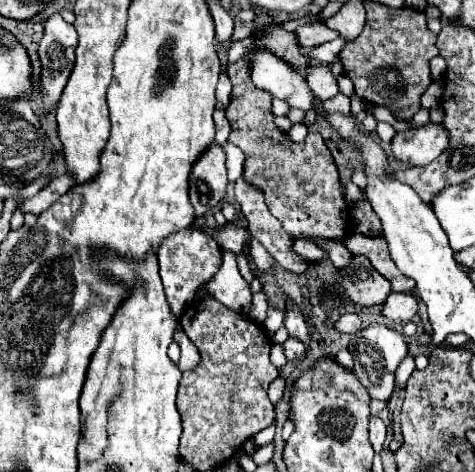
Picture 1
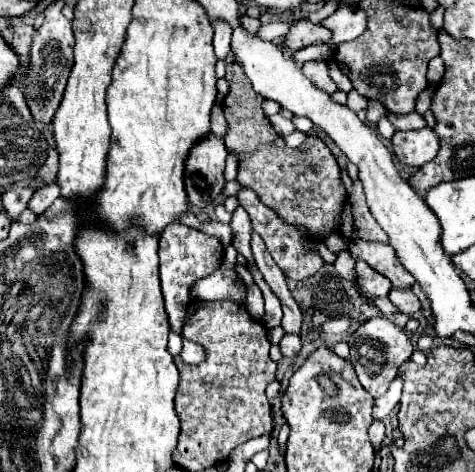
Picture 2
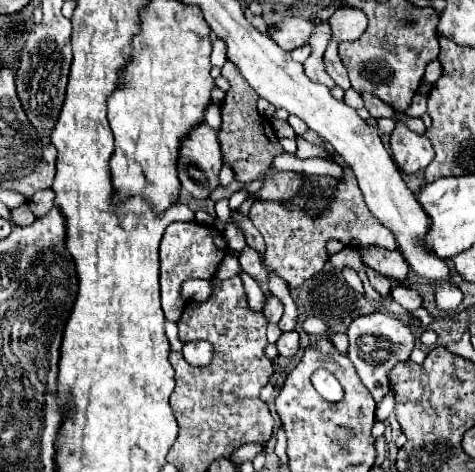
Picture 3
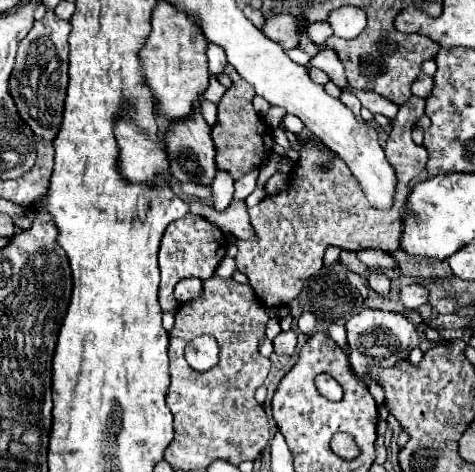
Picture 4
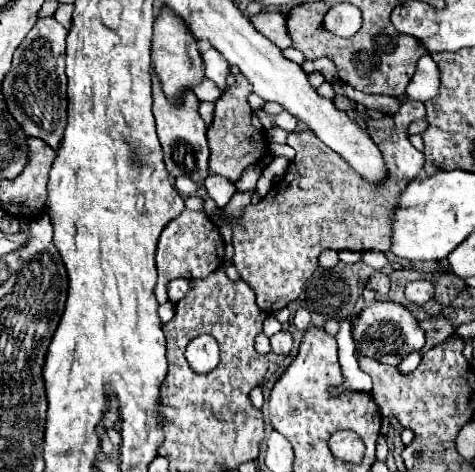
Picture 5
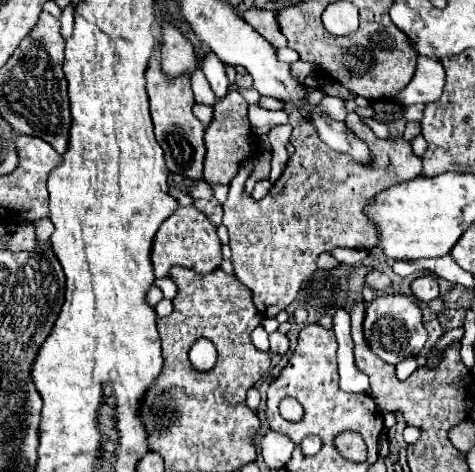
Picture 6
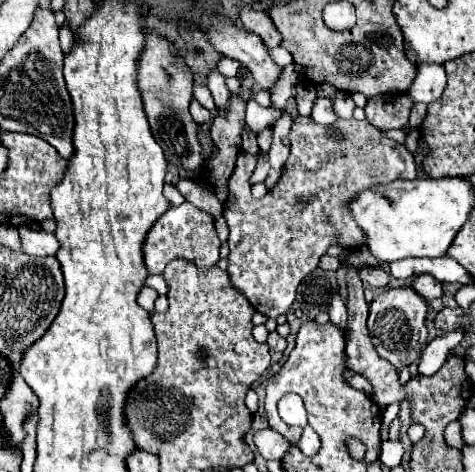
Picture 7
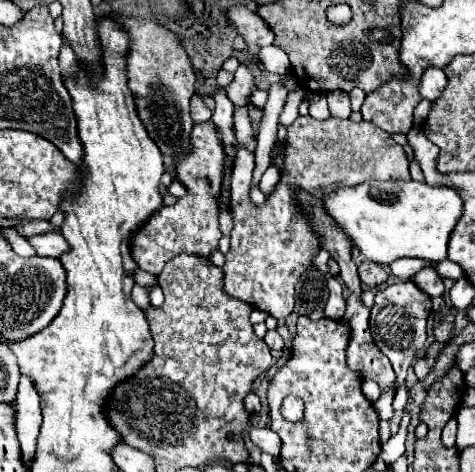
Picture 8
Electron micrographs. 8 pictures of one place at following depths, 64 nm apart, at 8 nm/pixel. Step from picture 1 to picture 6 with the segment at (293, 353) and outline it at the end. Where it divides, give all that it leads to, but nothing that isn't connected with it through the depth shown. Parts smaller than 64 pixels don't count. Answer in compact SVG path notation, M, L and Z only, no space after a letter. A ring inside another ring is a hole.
M272 332L270 334L270 350L272 352L284 356L288 352L288 348L290 348L290 340L288 340L286 334L282 334L282 332Z

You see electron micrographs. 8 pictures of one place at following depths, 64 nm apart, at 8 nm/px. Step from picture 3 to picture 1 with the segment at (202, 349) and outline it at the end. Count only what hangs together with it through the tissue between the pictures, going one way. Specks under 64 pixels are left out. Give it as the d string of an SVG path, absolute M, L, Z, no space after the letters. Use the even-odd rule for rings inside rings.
M186 228L184 232L178 232L176 236L168 236L168 240L164 240L158 252L158 264L164 282L164 292L168 296L168 302L172 304L172 312L180 316L184 306L196 298L196 290L200 288L200 284L210 280L220 270L222 248L206 232L198 228ZM178 326L178 330L174 332L174 342L176 342L176 344L180 346L180 350L182 350L182 358L180 358L178 368L180 368L182 372L194 370L194 368L198 366L198 362L200 362L200 354L198 354L198 348L184 336L184 332L180 330L180 326Z

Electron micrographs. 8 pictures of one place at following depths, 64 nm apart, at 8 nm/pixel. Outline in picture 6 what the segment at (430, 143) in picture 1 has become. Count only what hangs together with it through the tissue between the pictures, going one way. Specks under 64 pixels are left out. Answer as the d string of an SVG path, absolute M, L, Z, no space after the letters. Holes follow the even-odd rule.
M413 104L404 109L404 119L407 122L417 121L420 122L423 118L423 112L425 109L424 104ZM352 110L348 112L348 128L356 132L374 152L376 164L372 168L364 168L356 164L354 160L348 160L348 156L340 152L332 152L332 148L320 144L320 138L316 136L316 130L306 120L292 130L290 144L296 148L294 156L286 162L286 168L272 190L261 200L244 194L245 182L254 169L253 159L244 161L238 174L230 182L230 190L226 202L223 204L222 223L230 232L230 248L232 248L232 266L236 278L252 290L254 304L262 316L276 316L280 310L284 310L288 304L294 302L298 296L298 290L302 282L312 276L316 270L316 258L322 252L330 252L334 248L356 248L356 250L374 250L380 244L380 232L376 230L376 224L366 216L364 208L370 204L372 198L376 198L380 192L408 182L416 178L422 172L422 158L418 158L412 150L412 146L396 136L388 140L380 140L374 136L374 132L358 118L358 114Z

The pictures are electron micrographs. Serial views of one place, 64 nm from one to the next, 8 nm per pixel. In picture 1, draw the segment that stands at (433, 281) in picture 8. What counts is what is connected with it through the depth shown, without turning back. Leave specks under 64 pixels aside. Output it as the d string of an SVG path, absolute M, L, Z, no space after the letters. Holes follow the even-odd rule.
M390 292L386 302L382 304L382 316L392 324L408 324L418 312L418 302L412 294Z

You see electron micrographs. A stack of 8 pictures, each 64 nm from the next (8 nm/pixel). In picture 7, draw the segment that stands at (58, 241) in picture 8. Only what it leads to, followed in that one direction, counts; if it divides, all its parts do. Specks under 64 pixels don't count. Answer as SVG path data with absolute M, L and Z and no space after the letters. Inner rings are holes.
M22 224L18 228L20 232L20 242L22 242L22 252L30 254L30 256L48 256L48 254L56 254L56 238L50 232L42 232L42 230L30 230L28 224Z

